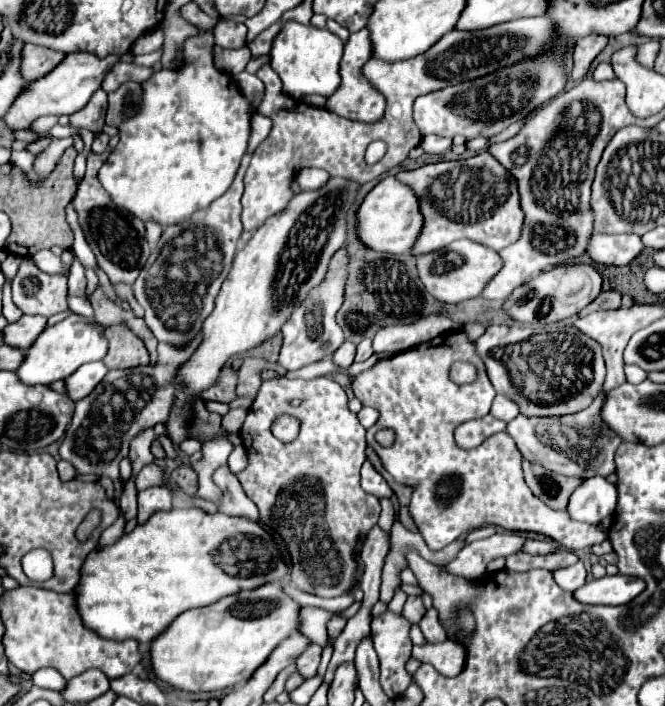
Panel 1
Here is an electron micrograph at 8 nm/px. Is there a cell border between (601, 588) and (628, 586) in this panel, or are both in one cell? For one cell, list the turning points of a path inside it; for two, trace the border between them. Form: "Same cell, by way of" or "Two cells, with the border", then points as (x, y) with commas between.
Same cell, by way of (616, 582)

